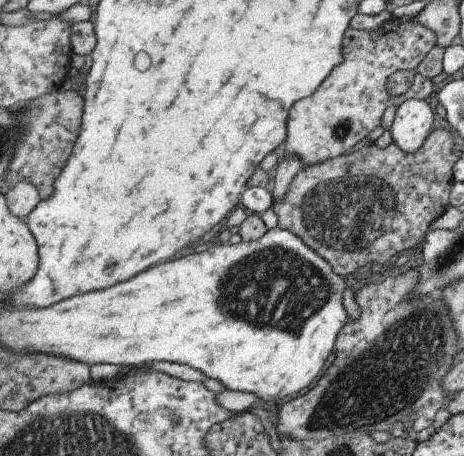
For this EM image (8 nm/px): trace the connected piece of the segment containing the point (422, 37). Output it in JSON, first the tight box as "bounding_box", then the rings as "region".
{"bounding_box":[284,17,436,167],"region":[[[391,17],[374,30],[358,30],[349,27],[343,33],[341,41],[342,60],[331,69],[331,73],[319,83],[313,95],[307,99],[301,99],[291,105],[289,115],[287,115],[287,135],[285,136],[284,157],[287,154],[297,154],[302,161],[302,167],[316,164],[326,159],[345,155],[358,147],[363,139],[377,125],[381,123],[383,111],[390,105],[403,103],[408,99],[433,99],[431,89],[432,83],[429,78],[416,73],[413,75],[411,85],[405,93],[398,96],[389,96],[385,91],[385,80],[394,71],[416,71],[420,61],[429,53],[429,50],[436,44],[435,34],[424,25],[421,25],[415,17],[408,21],[398,21]]]}

